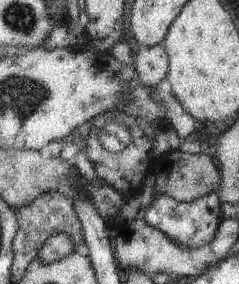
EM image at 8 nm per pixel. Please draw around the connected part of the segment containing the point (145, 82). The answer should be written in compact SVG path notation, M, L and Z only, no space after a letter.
M134 46L132 66L136 70L137 80L145 88L155 88L166 78L168 58L162 46Z

